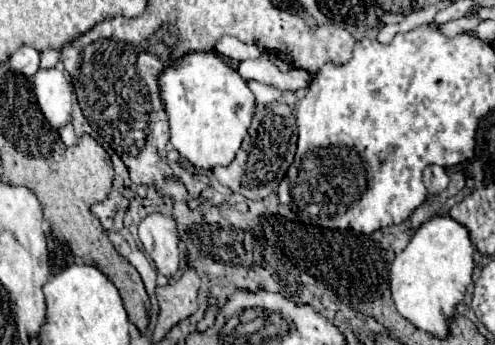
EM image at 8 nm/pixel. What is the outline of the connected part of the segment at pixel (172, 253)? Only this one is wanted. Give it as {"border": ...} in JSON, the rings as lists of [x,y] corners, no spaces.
{"border":[[[151,214],[139,224],[139,238],[157,270],[167,278],[173,278],[179,270],[179,238],[175,232],[175,220],[163,214]]]}

